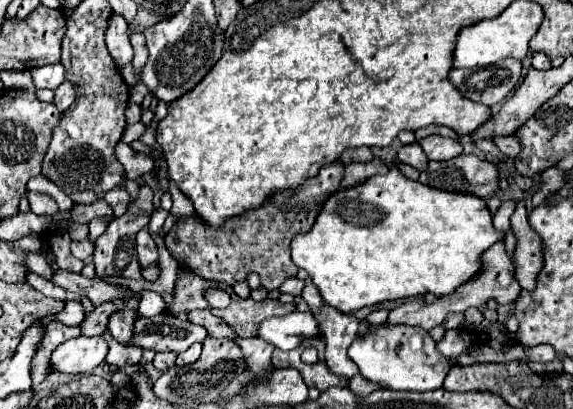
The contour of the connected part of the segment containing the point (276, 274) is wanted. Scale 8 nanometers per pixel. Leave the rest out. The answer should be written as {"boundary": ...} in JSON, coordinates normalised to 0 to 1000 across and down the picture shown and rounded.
{"boundary":[[[585,394],[581,403],[567,403],[557,428],[543,433],[518,462],[480,472],[462,491],[462,506],[428,516],[414,531],[400,531],[389,555],[365,555],[340,531],[316,535],[302,550],[302,560],[288,575],[288,604],[305,623],[319,653],[351,667],[358,682],[410,692],[428,687],[431,667],[442,663],[455,677],[455,692],[466,711],[487,707],[490,692],[518,672],[518,653],[508,638],[504,594],[518,570],[539,565],[553,521],[560,516],[560,491],[567,477],[592,462],[599,438],[599,399]]]}

